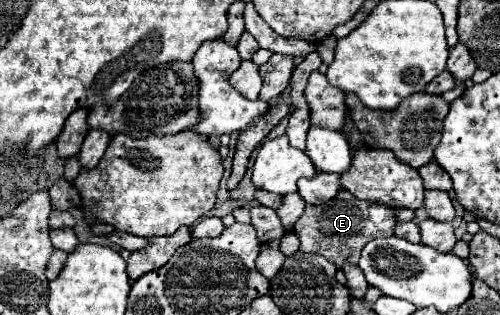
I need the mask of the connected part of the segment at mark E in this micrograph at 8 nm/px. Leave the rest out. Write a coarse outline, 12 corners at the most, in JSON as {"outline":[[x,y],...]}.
{"outline":[[341,189],[307,205],[293,227],[303,253],[357,265],[361,249],[391,237],[393,207]]}

